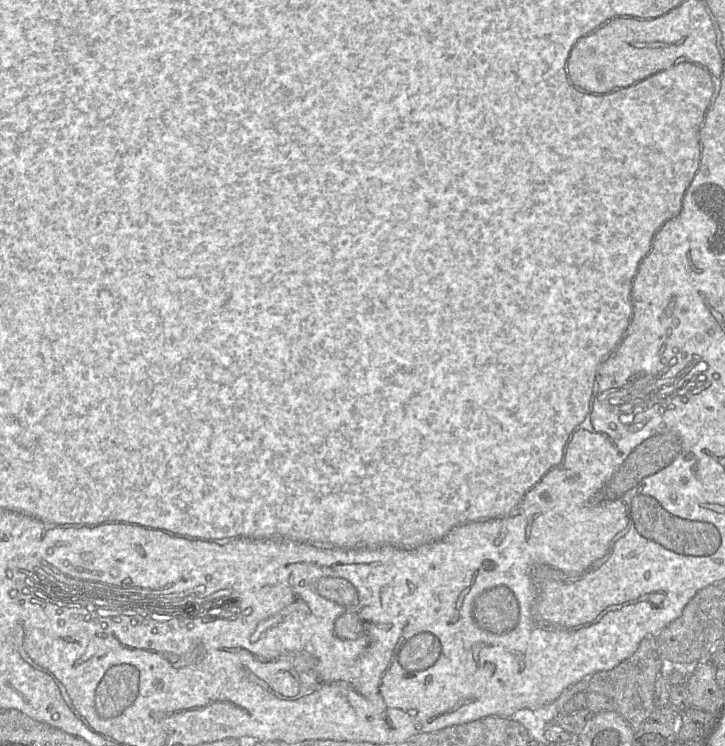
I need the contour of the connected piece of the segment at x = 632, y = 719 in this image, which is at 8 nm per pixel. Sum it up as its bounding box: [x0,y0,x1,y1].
[586,637,662,730]

